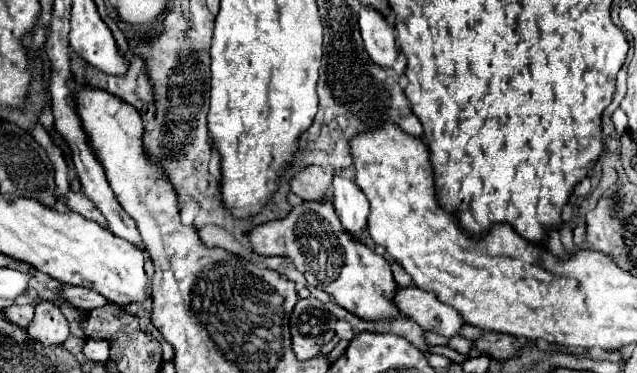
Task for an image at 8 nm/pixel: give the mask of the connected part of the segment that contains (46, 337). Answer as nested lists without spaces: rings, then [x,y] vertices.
[[[43,302],[35,306],[35,318],[27,328],[29,336],[43,346],[63,344],[69,336],[69,324],[61,314],[59,306],[53,302]]]

